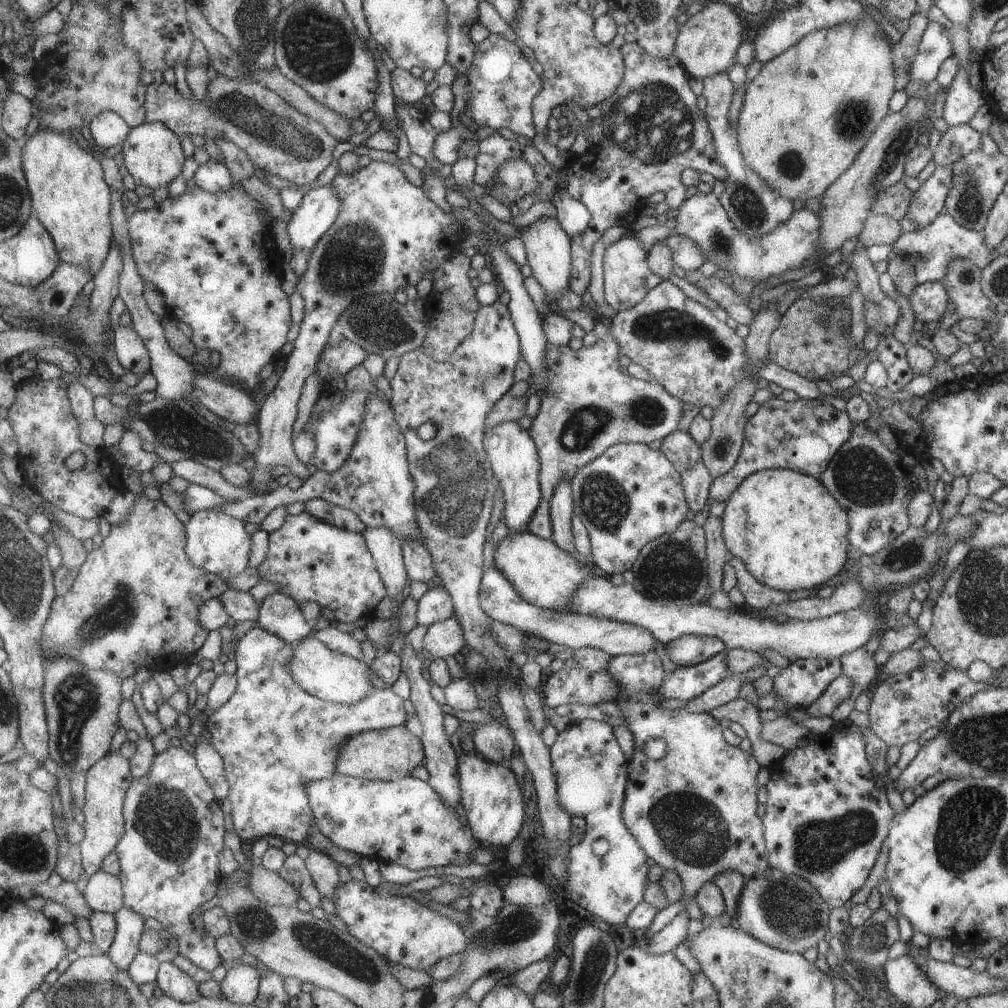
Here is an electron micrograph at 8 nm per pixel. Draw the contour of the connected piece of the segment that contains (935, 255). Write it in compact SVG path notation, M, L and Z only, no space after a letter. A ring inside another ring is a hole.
M941 213L933 222L922 229L913 229L911 232L901 233L892 244L893 257L910 257L914 259L912 269L916 284L927 281L940 281L945 274L946 262L953 257L967 257L971 259L980 269L988 265L993 259L1004 254L1002 248L988 249L985 245L982 231L972 231L960 227L949 216L949 213Z

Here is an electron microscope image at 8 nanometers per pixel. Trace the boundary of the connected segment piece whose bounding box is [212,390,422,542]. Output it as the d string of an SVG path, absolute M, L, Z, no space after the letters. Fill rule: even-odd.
M378 390L376 393L368 393L356 439L337 470L316 470L294 491L287 485L278 486L274 491L261 495L245 495L240 501L225 501L212 509L232 516L243 524L251 522L260 526L267 514L277 507L285 507L292 502L304 503L309 499L321 499L354 512L365 527L387 527L400 540L415 537L422 542L422 534L417 528L414 515L413 487L403 435L395 422L390 401L383 390Z

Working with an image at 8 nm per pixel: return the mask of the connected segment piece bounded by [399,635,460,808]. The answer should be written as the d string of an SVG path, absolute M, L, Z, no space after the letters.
M405 635L401 636L404 645L399 654L400 666L402 668L401 674L407 675L410 684L409 700L414 708L414 714L421 726L420 741L424 752L423 766L427 770L429 779L428 783L431 788L438 792L438 795L446 802L447 805L454 806L460 800L460 788L458 783L458 774L456 767L456 757L453 753L453 748L443 731L443 715L440 705L431 697L429 688L431 685L421 675L421 661L422 659L415 656L413 648L405 639Z

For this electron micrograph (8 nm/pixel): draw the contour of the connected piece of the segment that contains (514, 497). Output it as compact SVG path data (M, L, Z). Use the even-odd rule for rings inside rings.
M517 421L500 422L497 426L485 430L484 449L492 473L502 488L504 498L502 515L506 526L511 533L525 531L527 523L534 515L533 511L542 499L538 483L540 460L529 431L519 426Z

